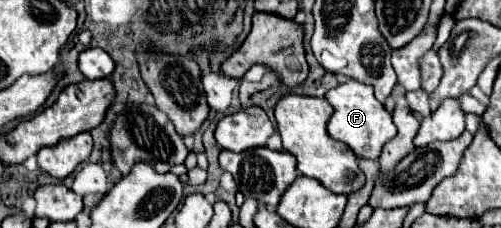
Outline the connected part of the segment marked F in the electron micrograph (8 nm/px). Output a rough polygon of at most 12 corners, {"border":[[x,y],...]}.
{"border":[[348,80],[328,90],[328,134],[378,158],[396,134],[374,88]]}

